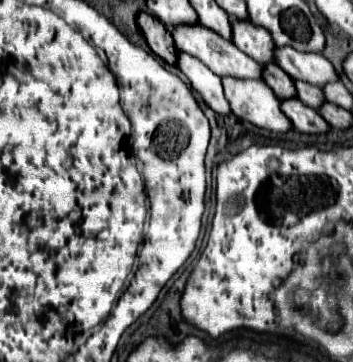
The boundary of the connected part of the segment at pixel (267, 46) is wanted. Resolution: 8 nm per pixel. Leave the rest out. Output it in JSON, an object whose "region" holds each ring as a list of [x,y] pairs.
{"region":[[[234,21],[232,23],[232,33],[234,33],[234,45],[250,55],[254,61],[260,65],[274,63],[274,41],[270,33],[262,27],[252,25],[250,21]]]}

